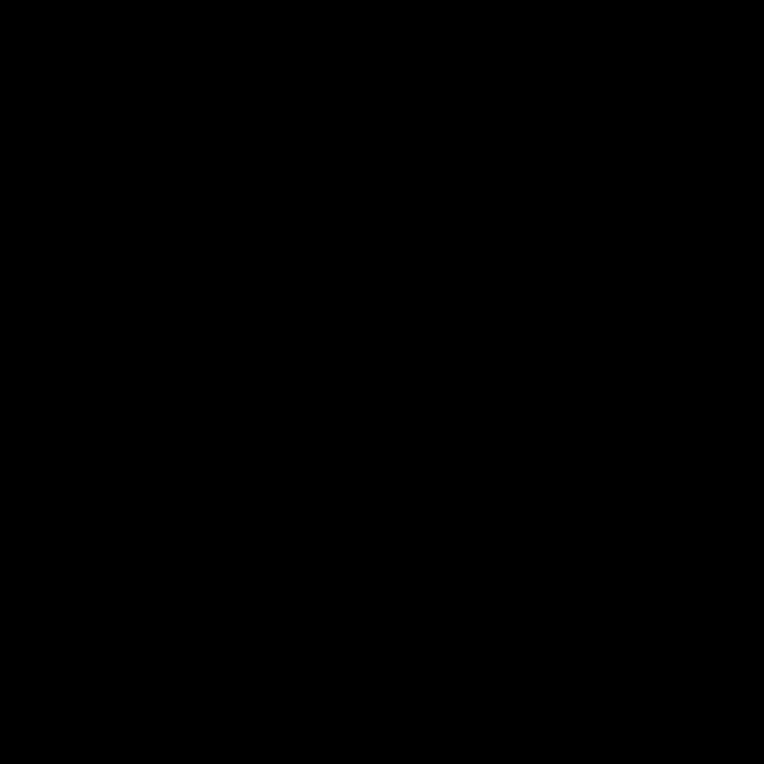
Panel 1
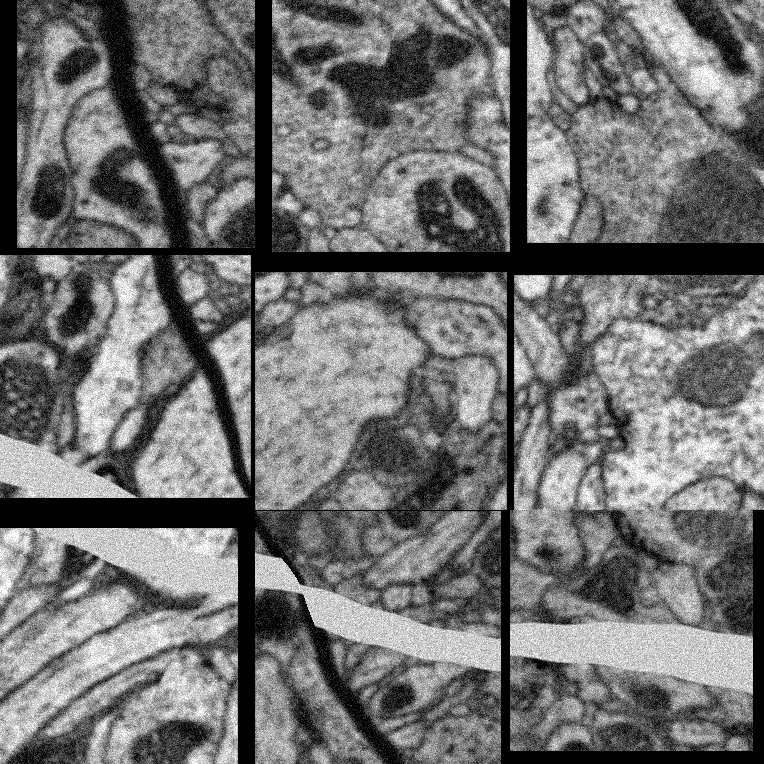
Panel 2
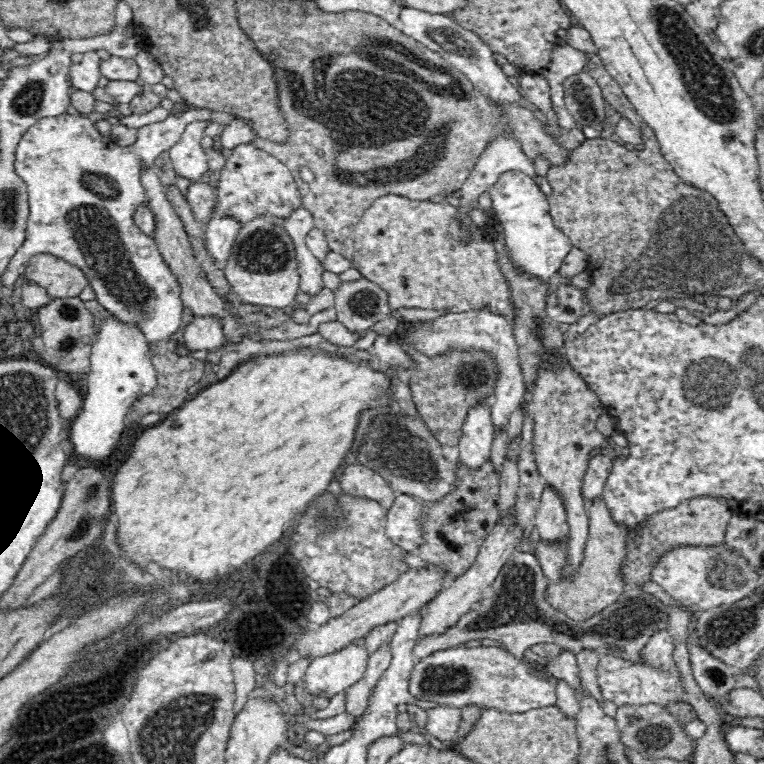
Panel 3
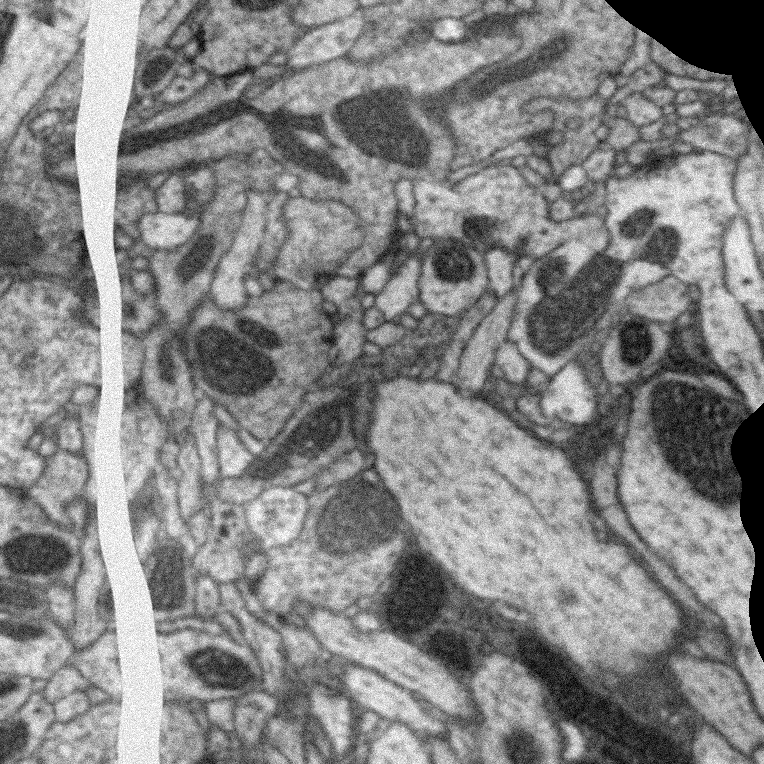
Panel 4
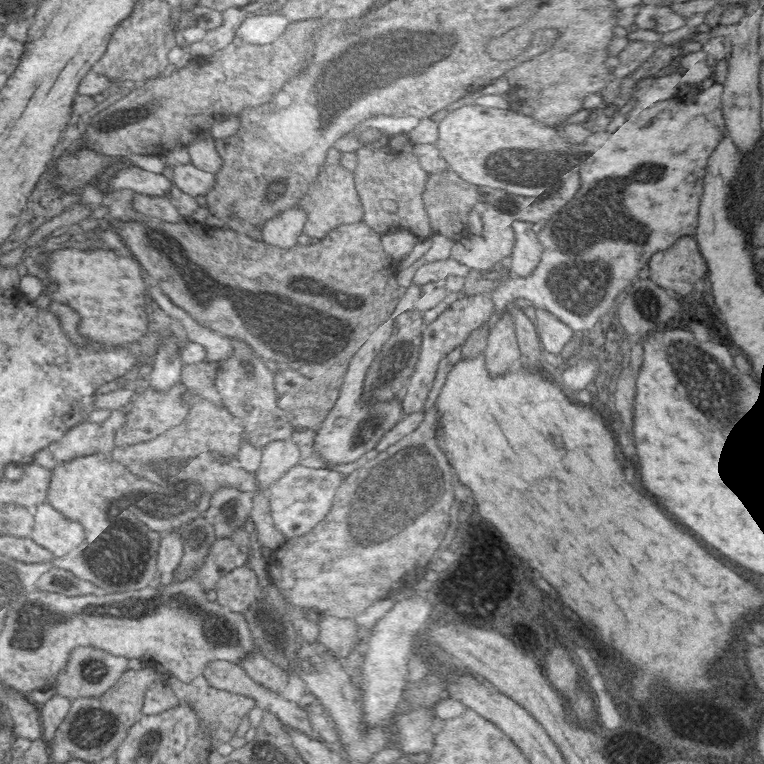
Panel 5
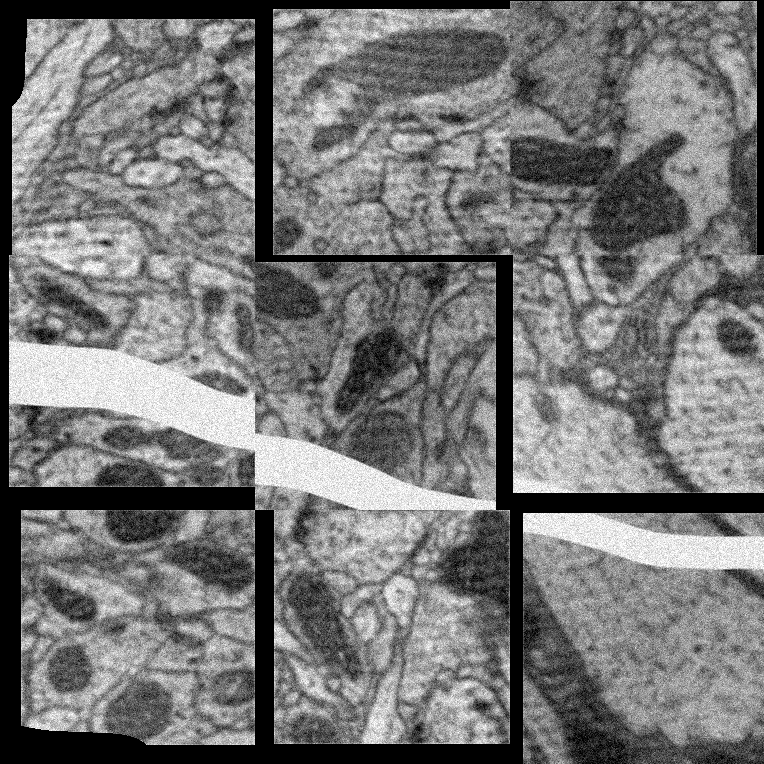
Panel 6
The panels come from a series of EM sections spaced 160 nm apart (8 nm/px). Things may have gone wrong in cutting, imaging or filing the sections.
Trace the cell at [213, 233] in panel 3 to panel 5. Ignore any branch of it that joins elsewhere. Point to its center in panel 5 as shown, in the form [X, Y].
[527, 248]

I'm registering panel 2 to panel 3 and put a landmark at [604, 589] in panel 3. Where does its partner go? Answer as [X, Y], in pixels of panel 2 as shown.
[589, 551]

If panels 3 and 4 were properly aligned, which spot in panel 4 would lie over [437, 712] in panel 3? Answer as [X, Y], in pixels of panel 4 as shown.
[243, 704]

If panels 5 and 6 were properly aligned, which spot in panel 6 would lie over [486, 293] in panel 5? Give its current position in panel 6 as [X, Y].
[517, 256]

